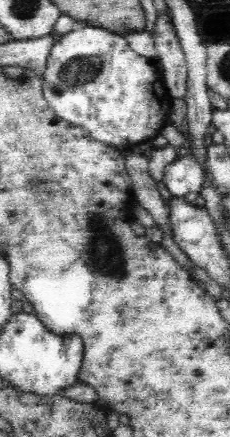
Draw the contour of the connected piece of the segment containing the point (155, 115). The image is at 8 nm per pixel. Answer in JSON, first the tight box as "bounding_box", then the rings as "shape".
{"bounding_box":[41,25,172,148],"shape":[[[91,25],[76,28],[55,42],[46,65],[41,78],[45,99],[52,112],[73,127],[83,128],[102,144],[117,148],[150,141],[160,134],[159,130],[169,118],[172,99],[162,82],[158,67],[135,53],[120,34]]]}

